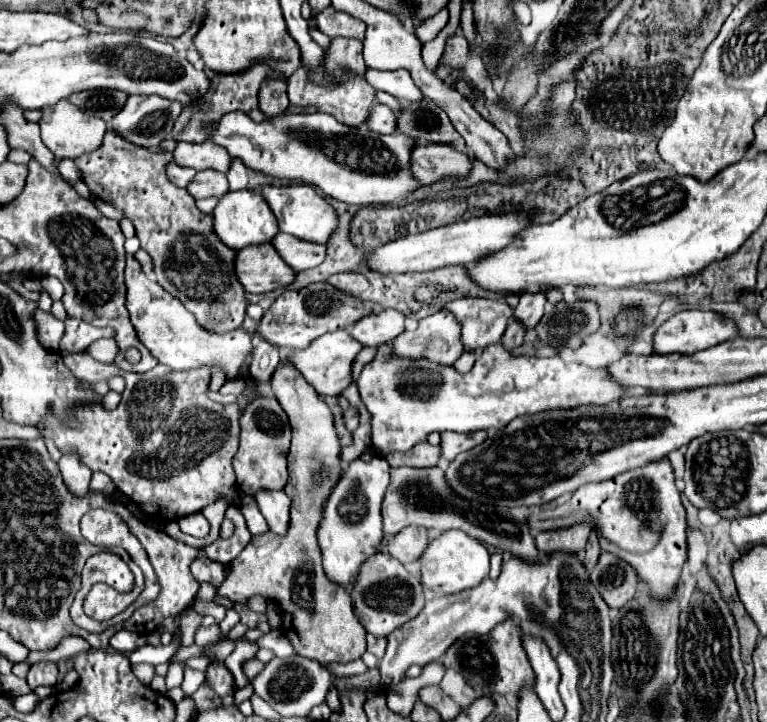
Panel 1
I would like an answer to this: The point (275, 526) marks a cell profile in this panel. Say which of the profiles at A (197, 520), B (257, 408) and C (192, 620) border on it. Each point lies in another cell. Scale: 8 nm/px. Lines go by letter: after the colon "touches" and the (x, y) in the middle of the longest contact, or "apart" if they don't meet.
A: apart
B: touches (268, 490)
C: apart

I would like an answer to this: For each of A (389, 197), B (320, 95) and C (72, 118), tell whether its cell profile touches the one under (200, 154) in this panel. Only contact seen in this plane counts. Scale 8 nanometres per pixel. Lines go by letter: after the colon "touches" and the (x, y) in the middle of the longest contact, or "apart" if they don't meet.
A: touches (221, 146)
B: apart
C: apart

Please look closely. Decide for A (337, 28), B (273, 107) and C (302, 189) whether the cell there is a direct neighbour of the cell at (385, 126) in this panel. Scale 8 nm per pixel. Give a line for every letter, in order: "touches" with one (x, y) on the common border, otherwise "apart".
A: apart
B: apart
C: apart

